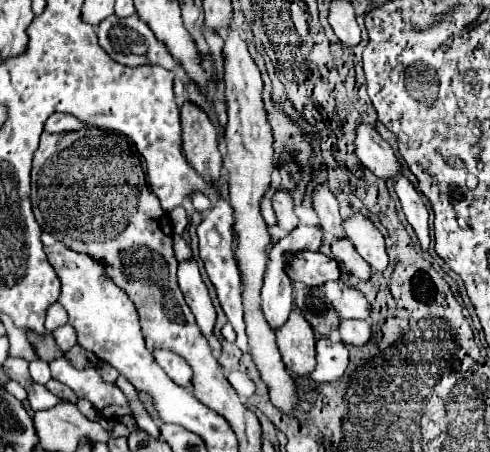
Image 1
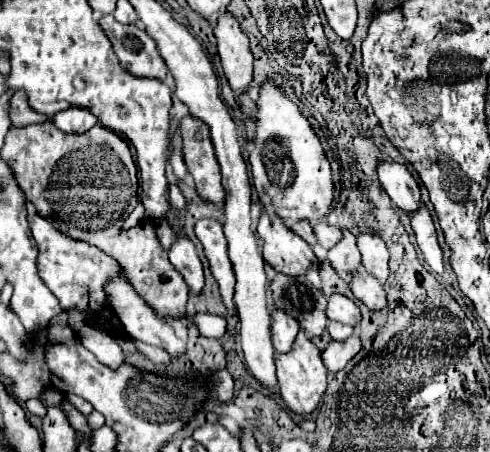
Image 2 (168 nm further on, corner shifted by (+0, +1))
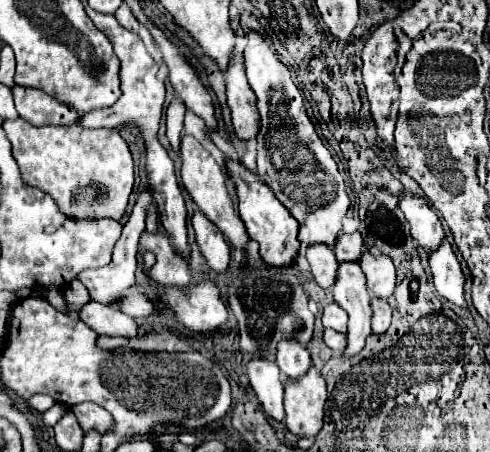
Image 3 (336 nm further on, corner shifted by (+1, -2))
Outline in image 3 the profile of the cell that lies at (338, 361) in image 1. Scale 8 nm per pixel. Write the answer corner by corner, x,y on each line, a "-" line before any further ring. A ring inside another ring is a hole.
341,263
339,265
339,283
333,287
333,299
349,315
347,331
347,351
345,355
357,355
367,335
371,333
371,295
365,287
363,271
359,263

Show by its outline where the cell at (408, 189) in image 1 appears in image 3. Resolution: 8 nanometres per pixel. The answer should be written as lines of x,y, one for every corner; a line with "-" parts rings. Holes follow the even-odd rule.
443,243
443,247
439,251
435,251
435,255
429,257
429,265
433,271
433,283
439,291
439,295
457,307
467,307
465,291
463,291
465,275
461,271
461,265
459,265
451,245

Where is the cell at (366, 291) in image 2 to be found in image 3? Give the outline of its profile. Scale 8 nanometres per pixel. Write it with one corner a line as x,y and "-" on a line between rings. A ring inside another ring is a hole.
371,299
371,307
373,307
373,317
371,317
373,333
381,335
391,325
391,307
389,303
383,303
381,299

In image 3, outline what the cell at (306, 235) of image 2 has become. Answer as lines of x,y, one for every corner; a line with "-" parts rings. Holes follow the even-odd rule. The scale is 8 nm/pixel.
307,247
307,261
311,265
311,275
317,281
319,287
329,289
337,279
339,261
335,259
333,251
329,247

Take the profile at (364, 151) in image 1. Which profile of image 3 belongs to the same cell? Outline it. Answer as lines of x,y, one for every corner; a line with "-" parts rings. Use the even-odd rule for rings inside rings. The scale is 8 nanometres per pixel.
405,191
399,195
399,207
409,221
411,235
419,247
423,247
427,253
437,251
445,241
445,231
437,213
421,197
413,197

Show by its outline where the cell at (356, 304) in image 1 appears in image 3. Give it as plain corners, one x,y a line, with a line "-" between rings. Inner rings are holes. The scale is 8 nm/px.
331,303
323,309
323,325
339,333
347,333
347,313
337,303

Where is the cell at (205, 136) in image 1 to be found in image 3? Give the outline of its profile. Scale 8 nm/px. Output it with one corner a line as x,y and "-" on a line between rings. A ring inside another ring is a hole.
185,135
183,141
181,141
181,161
183,161
183,167
181,167
181,179
183,179
183,185
185,189
189,191
189,195
193,197
193,201
199,205
199,209
219,227
219,231
229,239
229,243
235,247
235,249
245,249
247,243
249,243
249,235
245,231
245,225
243,221
239,219
235,207
233,207
233,201
229,197
229,191
227,191
227,177
223,173
223,169
215,163
215,159
203,149
203,145
191,137
191,135

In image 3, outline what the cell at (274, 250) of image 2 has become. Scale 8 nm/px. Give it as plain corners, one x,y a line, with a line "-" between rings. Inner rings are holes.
225,157
225,171
229,179
233,181
233,191
239,203
239,215
247,227
247,233
253,241
259,243
259,253
267,265
275,267
287,267
293,263
297,251
299,251
299,241
297,241
297,221
291,217
291,213
283,207
283,203
275,197
271,187
263,183
253,171
249,171
245,165
239,161
233,161

